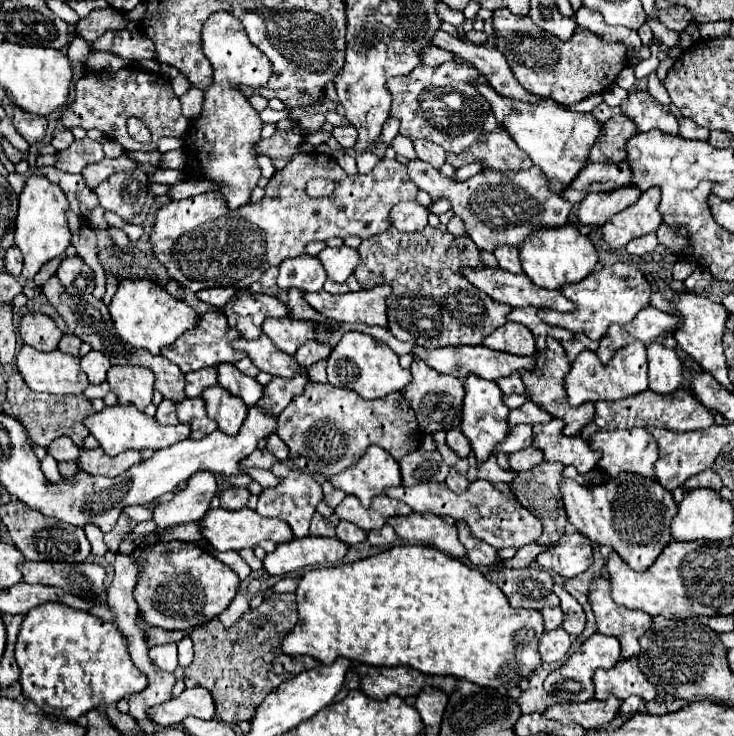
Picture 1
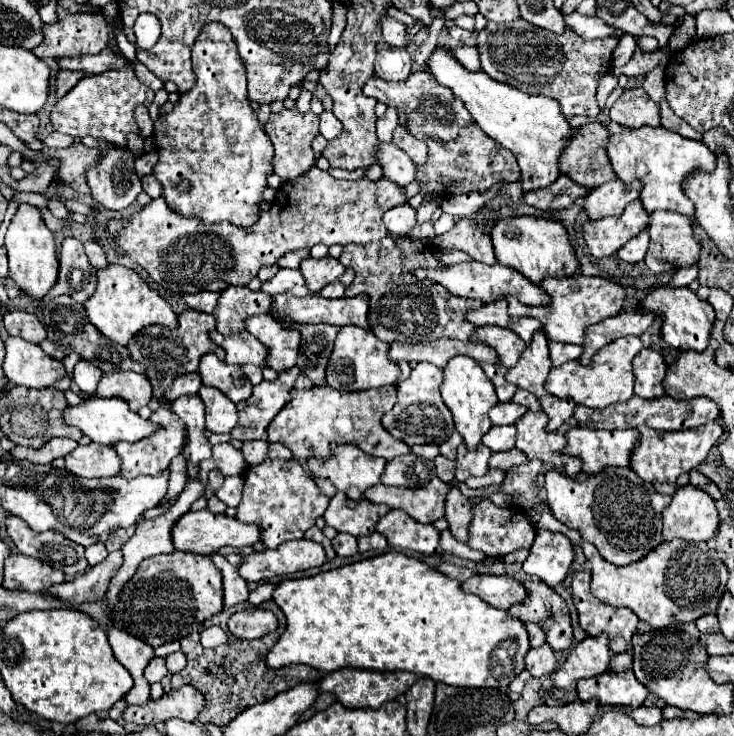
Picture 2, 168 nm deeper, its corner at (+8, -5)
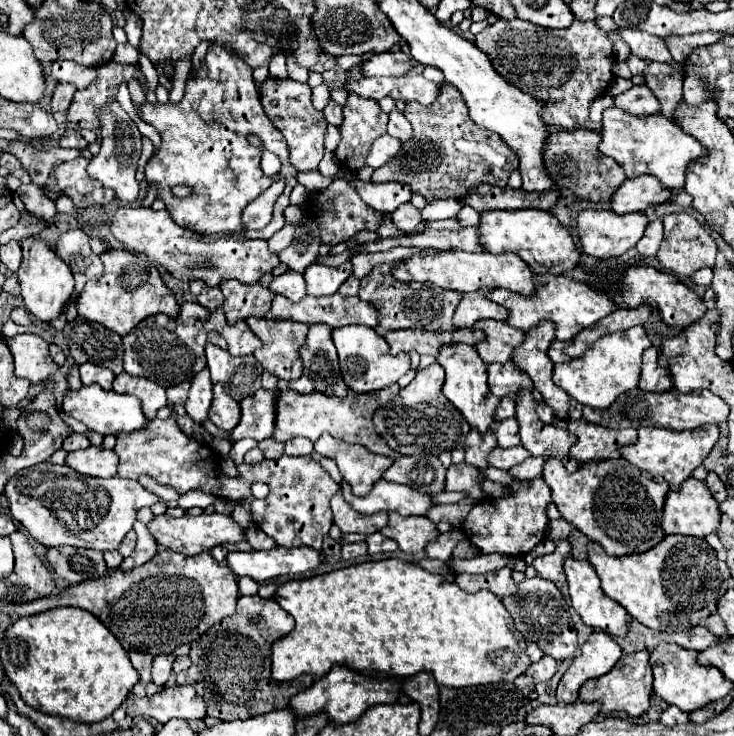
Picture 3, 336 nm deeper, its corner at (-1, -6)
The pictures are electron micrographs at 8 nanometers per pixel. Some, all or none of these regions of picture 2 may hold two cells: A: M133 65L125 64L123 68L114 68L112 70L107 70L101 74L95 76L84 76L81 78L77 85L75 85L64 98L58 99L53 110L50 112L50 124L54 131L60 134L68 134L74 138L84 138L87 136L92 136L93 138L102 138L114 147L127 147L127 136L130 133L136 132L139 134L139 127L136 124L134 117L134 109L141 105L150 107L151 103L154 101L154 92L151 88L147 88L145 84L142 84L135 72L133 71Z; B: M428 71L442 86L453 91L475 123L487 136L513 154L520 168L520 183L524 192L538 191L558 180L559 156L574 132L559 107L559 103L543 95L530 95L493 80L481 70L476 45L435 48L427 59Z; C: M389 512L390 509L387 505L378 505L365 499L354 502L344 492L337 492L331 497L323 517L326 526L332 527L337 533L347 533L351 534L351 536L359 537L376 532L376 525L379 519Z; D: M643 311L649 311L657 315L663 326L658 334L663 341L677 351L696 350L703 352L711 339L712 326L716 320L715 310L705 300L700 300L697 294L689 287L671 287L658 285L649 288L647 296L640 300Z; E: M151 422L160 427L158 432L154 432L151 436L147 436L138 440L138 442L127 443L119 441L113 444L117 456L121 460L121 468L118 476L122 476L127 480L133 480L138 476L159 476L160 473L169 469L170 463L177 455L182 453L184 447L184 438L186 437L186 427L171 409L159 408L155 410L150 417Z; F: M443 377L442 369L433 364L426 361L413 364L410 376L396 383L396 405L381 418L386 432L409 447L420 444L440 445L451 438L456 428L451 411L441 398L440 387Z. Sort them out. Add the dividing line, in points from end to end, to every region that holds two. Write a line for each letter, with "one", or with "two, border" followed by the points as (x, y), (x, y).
A: one
B: two, border (451, 49), (451, 54), (463, 66), (471, 70), (480, 70)
C: one
D: one
E: one
F: one

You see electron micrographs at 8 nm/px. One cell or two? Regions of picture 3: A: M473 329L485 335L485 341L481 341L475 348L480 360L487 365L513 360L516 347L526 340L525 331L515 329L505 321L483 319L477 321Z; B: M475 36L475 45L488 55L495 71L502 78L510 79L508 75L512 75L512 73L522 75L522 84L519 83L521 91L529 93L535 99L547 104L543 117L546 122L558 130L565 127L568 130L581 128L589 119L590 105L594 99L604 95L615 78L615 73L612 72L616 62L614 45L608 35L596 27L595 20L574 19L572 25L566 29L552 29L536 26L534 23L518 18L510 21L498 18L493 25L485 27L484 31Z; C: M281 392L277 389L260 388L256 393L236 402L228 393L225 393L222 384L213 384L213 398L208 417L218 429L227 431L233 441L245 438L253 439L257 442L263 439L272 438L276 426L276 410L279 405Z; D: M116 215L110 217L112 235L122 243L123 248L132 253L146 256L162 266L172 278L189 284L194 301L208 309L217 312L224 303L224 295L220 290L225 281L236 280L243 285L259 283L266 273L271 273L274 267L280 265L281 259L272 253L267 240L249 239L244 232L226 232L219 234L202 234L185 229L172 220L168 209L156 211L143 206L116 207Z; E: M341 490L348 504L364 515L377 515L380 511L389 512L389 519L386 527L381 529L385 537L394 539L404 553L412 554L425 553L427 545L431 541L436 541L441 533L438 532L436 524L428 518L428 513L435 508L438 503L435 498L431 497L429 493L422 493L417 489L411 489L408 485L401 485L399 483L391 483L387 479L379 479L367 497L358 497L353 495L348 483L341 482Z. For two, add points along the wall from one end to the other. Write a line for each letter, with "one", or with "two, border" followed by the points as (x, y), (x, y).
A: one
B: one
C: two, border (239, 402), (240, 417), (229, 432)
D: two, border (189, 284), (197, 280), (209, 287), (219, 286)
E: two, border (389, 512), (397, 511), (402, 516), (427, 516)

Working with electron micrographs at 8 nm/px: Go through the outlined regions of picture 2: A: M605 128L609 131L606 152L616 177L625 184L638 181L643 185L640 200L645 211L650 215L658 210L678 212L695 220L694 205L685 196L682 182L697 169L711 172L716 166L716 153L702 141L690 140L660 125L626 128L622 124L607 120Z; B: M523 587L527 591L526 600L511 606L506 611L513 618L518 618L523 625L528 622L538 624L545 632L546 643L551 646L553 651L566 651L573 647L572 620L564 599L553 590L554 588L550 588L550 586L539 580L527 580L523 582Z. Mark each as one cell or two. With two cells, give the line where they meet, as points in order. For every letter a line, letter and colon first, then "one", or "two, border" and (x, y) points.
A: one
B: one

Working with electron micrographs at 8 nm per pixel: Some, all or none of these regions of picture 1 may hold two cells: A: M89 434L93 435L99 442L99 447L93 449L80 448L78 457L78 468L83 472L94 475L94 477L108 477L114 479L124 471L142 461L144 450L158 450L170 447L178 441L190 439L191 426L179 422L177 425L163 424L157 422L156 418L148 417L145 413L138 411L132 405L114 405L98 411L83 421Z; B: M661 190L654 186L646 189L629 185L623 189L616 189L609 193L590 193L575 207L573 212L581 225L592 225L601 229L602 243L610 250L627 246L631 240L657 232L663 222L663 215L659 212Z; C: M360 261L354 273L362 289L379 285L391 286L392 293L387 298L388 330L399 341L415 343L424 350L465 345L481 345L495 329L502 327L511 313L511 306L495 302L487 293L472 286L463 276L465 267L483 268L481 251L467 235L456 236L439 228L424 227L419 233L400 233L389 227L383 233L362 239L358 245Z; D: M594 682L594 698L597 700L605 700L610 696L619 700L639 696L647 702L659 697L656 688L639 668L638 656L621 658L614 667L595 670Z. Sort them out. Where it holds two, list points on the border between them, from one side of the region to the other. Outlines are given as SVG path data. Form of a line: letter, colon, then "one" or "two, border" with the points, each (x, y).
A: two, border (100, 445), (110, 456), (130, 449), (137, 449), (141, 452)
B: two, border (643, 189), (636, 201), (613, 214), (600, 228)
C: one
D: one

